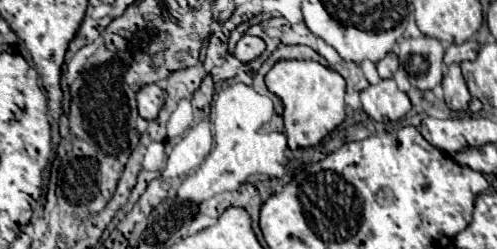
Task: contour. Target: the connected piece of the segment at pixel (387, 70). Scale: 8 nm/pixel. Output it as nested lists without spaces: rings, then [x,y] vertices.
[[[389,52],[383,60],[377,62],[377,70],[379,70],[381,78],[393,78],[397,68],[399,68],[399,58],[393,52]]]

